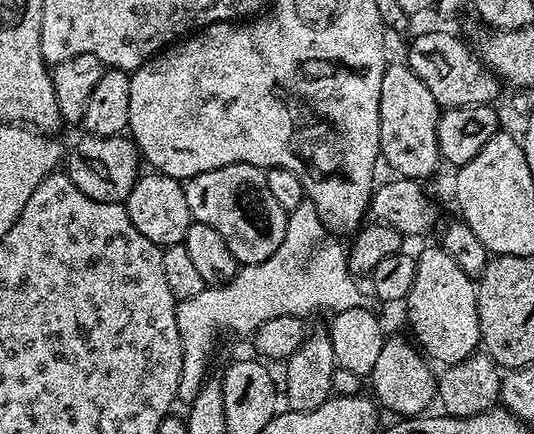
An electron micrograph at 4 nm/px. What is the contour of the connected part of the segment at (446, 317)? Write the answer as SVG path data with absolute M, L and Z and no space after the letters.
M435 245L418 252L413 289L409 289L405 308L411 331L415 334L414 342L428 360L436 359L439 365L450 365L476 354L481 340L475 288L472 276L466 275L454 255L444 251L442 246Z

